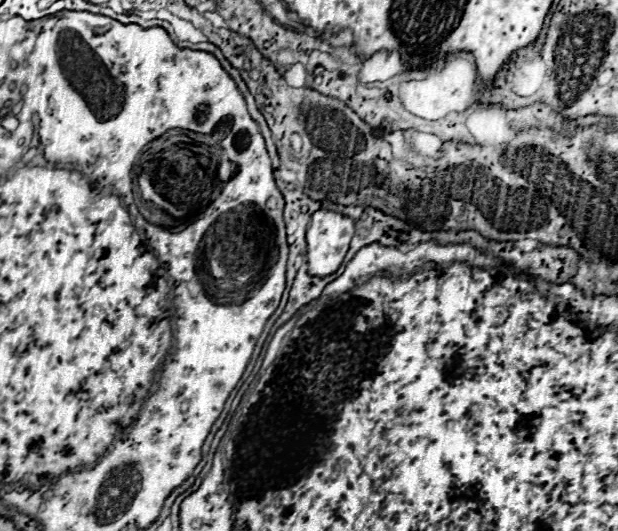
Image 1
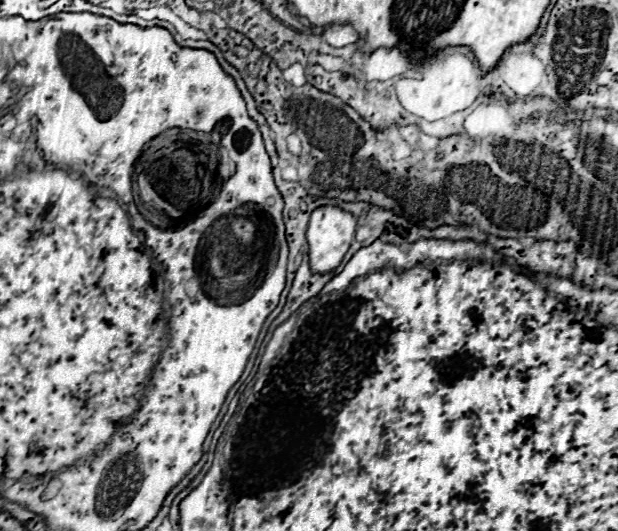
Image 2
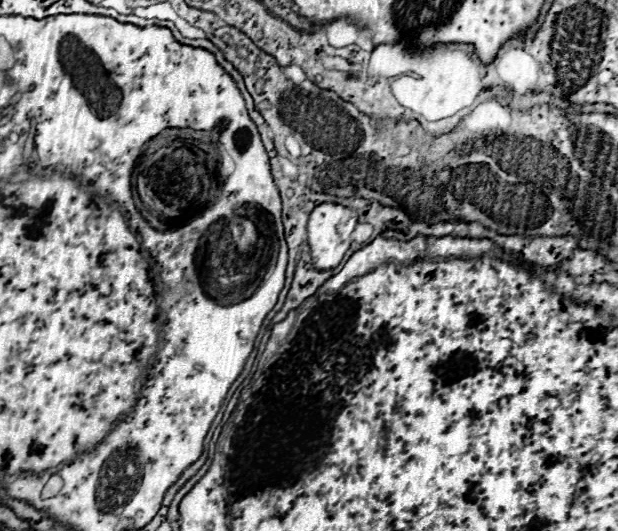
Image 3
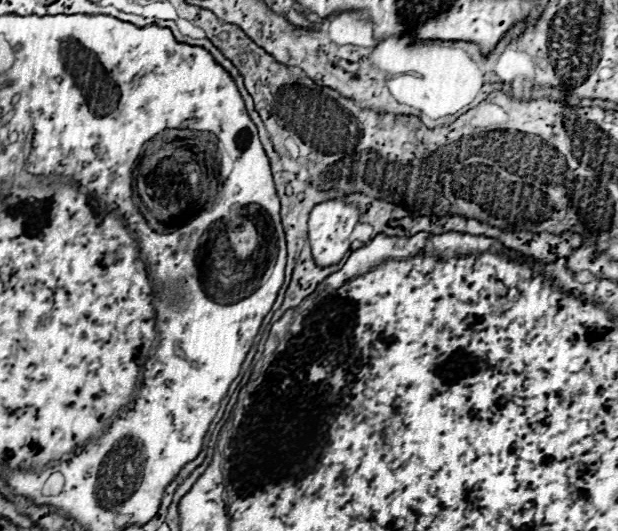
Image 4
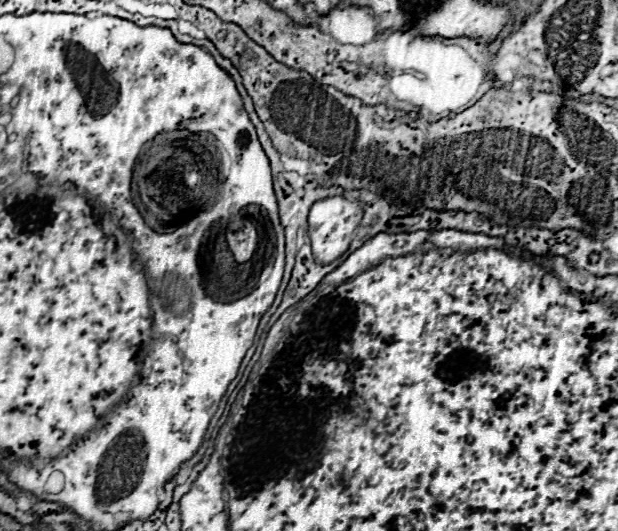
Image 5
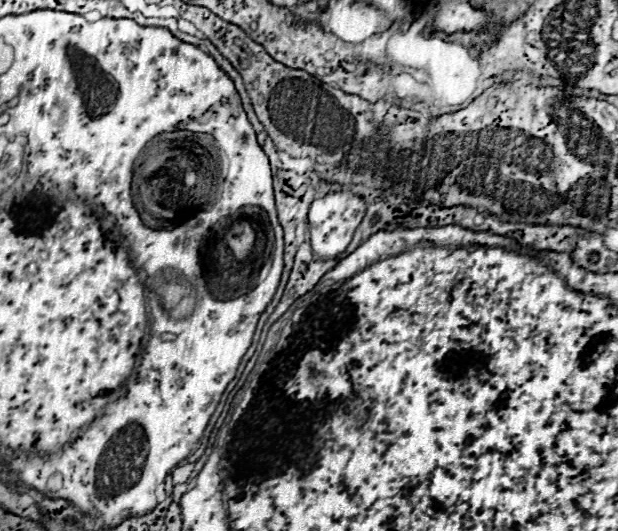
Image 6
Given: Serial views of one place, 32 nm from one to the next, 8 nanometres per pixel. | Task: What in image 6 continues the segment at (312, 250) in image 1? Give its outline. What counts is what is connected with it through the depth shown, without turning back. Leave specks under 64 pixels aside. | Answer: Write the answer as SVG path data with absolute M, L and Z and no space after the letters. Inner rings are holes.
M334 192L324 196L322 200L314 200L308 212L308 222L310 222L312 250L316 252L316 256L320 256L320 260L330 260L342 254L348 248L356 228L360 226L364 212L366 212L364 200L358 196L348 196L344 192Z

